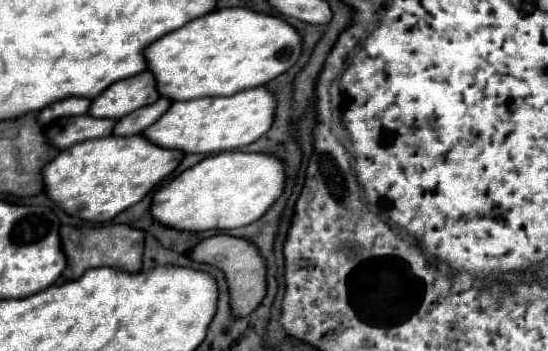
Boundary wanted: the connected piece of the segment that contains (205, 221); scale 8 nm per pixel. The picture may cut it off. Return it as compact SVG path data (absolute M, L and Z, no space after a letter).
M225 151L199 161L163 185L151 205L161 223L181 231L235 229L261 219L285 191L285 161L267 153Z

